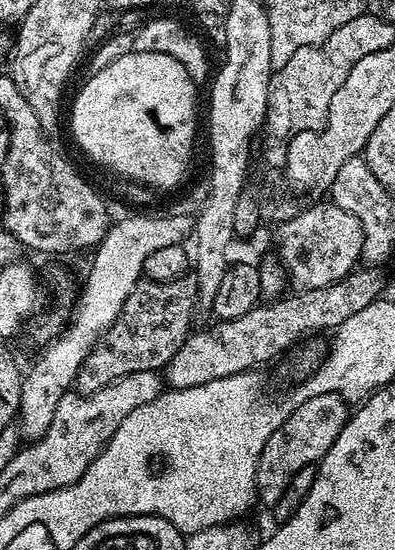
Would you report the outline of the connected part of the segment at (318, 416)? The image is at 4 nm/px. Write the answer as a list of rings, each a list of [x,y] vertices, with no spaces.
[[[322,394],[305,400],[265,440],[265,448],[261,448],[261,460],[257,460],[257,476],[255,477],[255,496],[267,508],[274,508],[277,500],[289,488],[289,480],[301,472],[301,468],[315,466],[333,448],[333,440],[341,436],[341,428],[345,428],[349,417],[349,403],[340,394]]]

